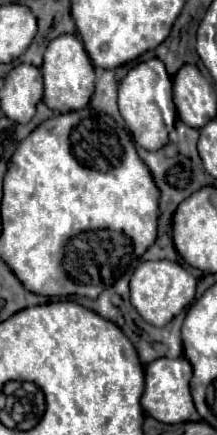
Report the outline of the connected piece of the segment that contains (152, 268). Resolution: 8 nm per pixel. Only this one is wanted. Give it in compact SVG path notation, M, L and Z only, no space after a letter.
M143 261L131 279L131 303L137 313L155 327L165 327L183 307L187 307L195 297L197 279L173 261Z

